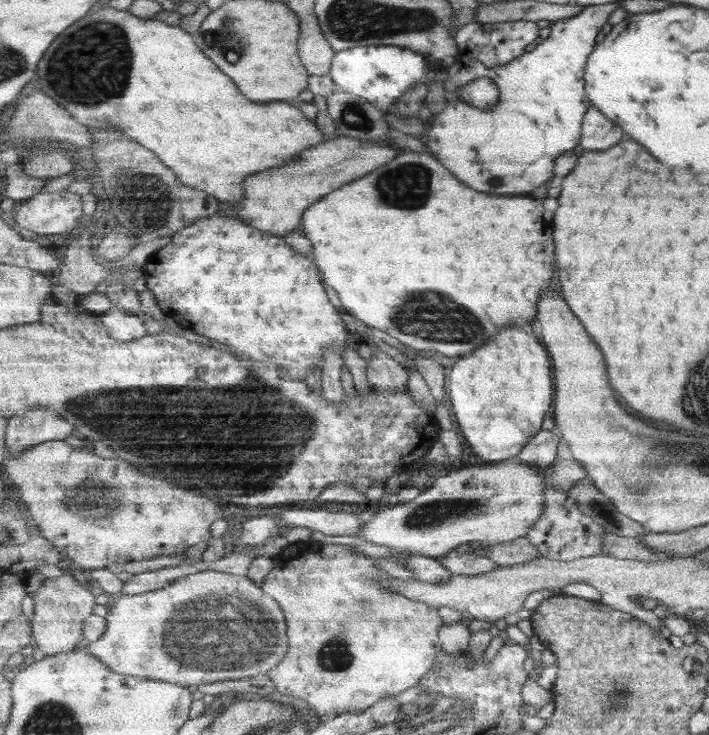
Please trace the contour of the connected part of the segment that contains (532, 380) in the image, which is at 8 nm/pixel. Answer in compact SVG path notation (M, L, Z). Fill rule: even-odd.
M510 325L494 335L490 344L478 348L470 358L460 358L451 371L451 410L475 454L488 462L500 462L520 456L531 439L544 431L544 420L554 404L553 356L540 338L527 328Z

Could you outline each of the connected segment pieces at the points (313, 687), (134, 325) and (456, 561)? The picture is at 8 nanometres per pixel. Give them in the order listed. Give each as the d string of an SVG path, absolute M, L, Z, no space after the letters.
M311 540L310 544L308 544L308 541L305 544L294 543L294 548L304 556L300 555L294 558L294 550L290 550L292 556L290 554L288 556L280 554L274 557L276 568L268 575L266 584L262 586L266 592L269 592L281 604L289 624L291 649L285 660L269 674L276 685L278 696L303 706L309 713L309 717L317 716L318 718L331 719L346 712L366 712L366 710L372 709L384 700L423 684L429 673L435 669L438 654L444 649L440 629L446 623L438 613L439 608L434 608L434 606L430 606L426 602L410 600L410 598L406 598L402 594L396 594L396 592L390 592L388 588L382 588L382 577L388 577L389 574L379 568L379 564L376 563L374 558L368 558L368 556L360 554L360 551L359 553L355 552L354 548L350 548L349 545L326 544L324 542L315 544L315 540L312 544Z
M116 307L102 315L104 324L116 340L132 342L149 335L143 315L132 315L122 308Z
M457 549L450 551L442 557L441 563L452 570L454 575L459 574L486 574L498 569L498 562L494 562L492 558L486 555L478 554L476 551L471 552L458 552Z

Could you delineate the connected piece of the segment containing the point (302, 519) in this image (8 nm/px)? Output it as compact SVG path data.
M286 510L281 523L287 527L304 526L312 531L330 536L356 536L362 529L362 521L356 514L330 510Z

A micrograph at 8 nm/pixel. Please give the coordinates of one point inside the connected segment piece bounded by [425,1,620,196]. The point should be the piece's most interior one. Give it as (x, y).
(514, 148)

